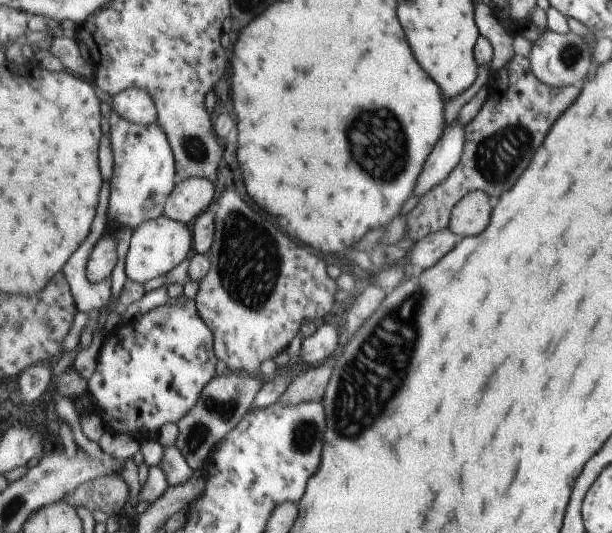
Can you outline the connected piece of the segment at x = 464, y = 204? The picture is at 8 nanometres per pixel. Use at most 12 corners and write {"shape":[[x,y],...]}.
{"shape":[[484,190],[455,205],[449,227],[462,237],[489,228],[493,206]]}

